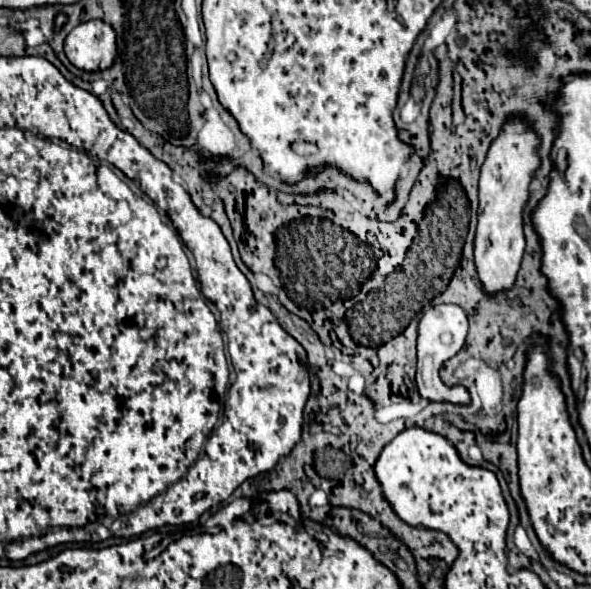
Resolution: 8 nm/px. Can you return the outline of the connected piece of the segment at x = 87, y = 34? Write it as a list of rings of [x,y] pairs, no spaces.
[[[102,20],[78,24],[64,40],[64,52],[80,70],[104,70],[114,64],[116,34]]]

